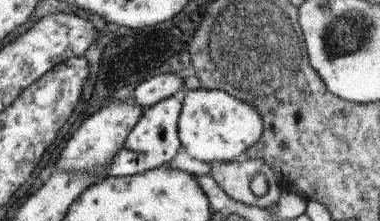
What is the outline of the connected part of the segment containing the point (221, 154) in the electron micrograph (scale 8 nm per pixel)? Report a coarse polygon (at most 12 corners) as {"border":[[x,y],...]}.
{"border":[[219,89],[185,93],[185,153],[231,163],[259,143],[263,117]]}

